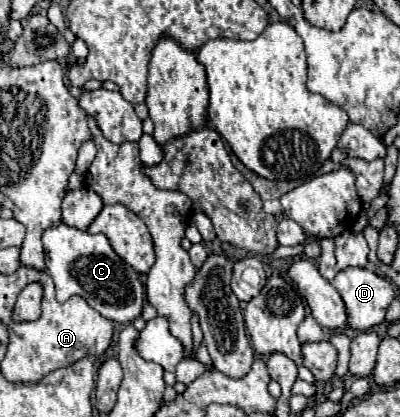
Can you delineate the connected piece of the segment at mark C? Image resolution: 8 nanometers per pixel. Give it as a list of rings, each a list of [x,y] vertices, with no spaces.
[[[60,223],[42,235],[42,243],[46,253],[46,273],[54,279],[56,299],[60,303],[78,295],[110,321],[130,323],[140,317],[144,305],[140,275],[114,253],[106,235],[90,235],[88,231]]]

